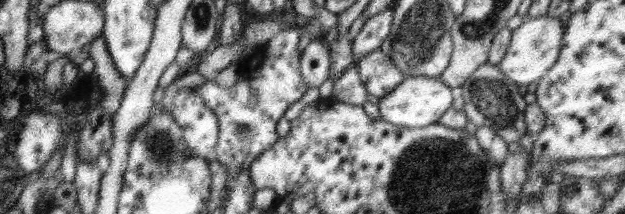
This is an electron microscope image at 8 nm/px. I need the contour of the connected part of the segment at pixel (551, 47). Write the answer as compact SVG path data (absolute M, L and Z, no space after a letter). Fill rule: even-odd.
M546 16L526 20L512 32L507 53L497 66L503 74L524 89L540 78L555 64L558 59L564 36L565 26L561 20Z

